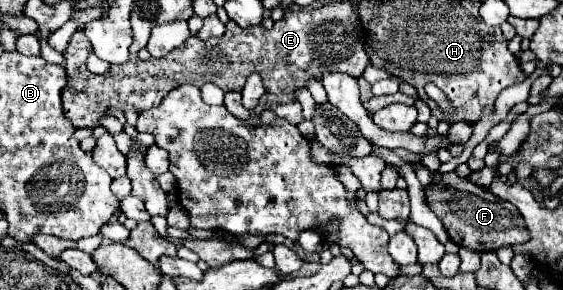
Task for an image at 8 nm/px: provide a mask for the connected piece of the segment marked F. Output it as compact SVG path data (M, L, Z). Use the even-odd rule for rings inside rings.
M455 172L443 174L439 182L433 182L429 190L425 190L429 208L437 214L437 218L443 222L449 238L463 248L475 250L475 252L495 252L503 246L523 244L529 240L529 232L525 228L523 216L517 212L517 208L505 200L499 200L485 188L473 184L467 178L459 178ZM449 182L453 188L443 188L441 184Z

